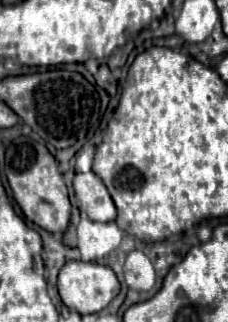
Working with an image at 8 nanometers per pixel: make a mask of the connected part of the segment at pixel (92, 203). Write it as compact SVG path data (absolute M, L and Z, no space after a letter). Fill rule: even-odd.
M92 171L76 173L74 177L74 193L78 199L80 211L84 211L92 221L114 221L116 205L98 175Z

